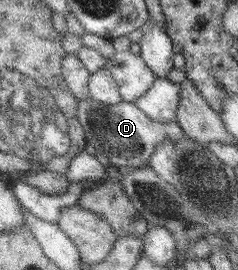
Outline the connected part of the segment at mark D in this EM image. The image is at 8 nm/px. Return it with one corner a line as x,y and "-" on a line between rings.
90,95
90,97
78,101
78,113
80,123
84,125
89,148
103,153
111,164
118,167
128,165
128,167
139,169
147,165
149,155
152,155
154,147
160,145
162,141
185,139
184,132
178,126
177,120
166,123
154,121
136,103
124,99
117,105
108,105

